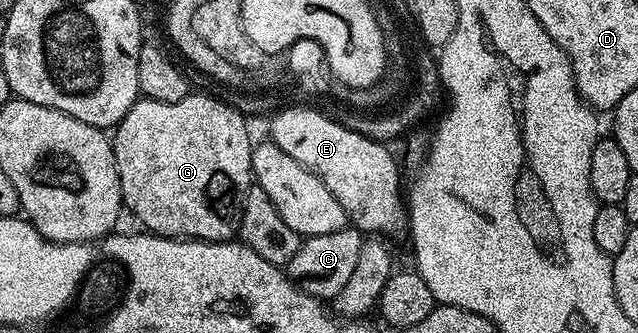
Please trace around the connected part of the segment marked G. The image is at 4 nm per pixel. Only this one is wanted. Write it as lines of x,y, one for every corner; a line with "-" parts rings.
197,93
174,103
141,97
112,132
124,210
128,214
130,211
146,232
162,235
164,239
202,239
204,243
227,243
240,232
243,201
255,183
255,143
249,140
246,116
217,99

